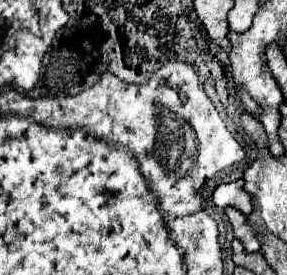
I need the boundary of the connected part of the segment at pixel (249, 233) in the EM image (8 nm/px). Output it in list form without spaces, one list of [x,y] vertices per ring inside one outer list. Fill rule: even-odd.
[[[227,207],[225,213],[227,213],[227,217],[229,217],[231,225],[233,225],[233,235],[235,235],[235,239],[239,239],[239,241],[245,245],[245,251],[251,251],[251,253],[259,251],[259,249],[261,249],[261,243],[257,243],[249,219],[247,219],[245,215],[241,215],[241,213],[239,213],[237,209],[233,209],[233,207]]]

